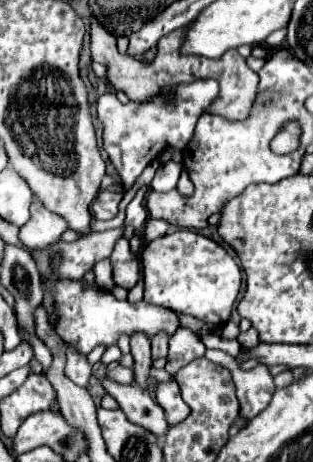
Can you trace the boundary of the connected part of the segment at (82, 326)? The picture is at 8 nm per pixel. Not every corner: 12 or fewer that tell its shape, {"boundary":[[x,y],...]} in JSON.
{"boundary":[[57,280],[55,332],[87,356],[121,334],[179,328],[173,310]]}

